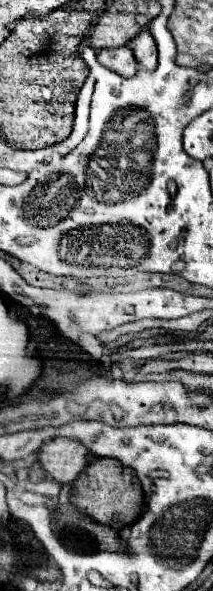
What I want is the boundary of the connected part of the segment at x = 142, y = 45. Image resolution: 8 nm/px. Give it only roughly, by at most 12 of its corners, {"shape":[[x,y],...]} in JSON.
{"shape":[[147,29],[129,43],[137,63],[147,71],[157,65],[157,47]]}

